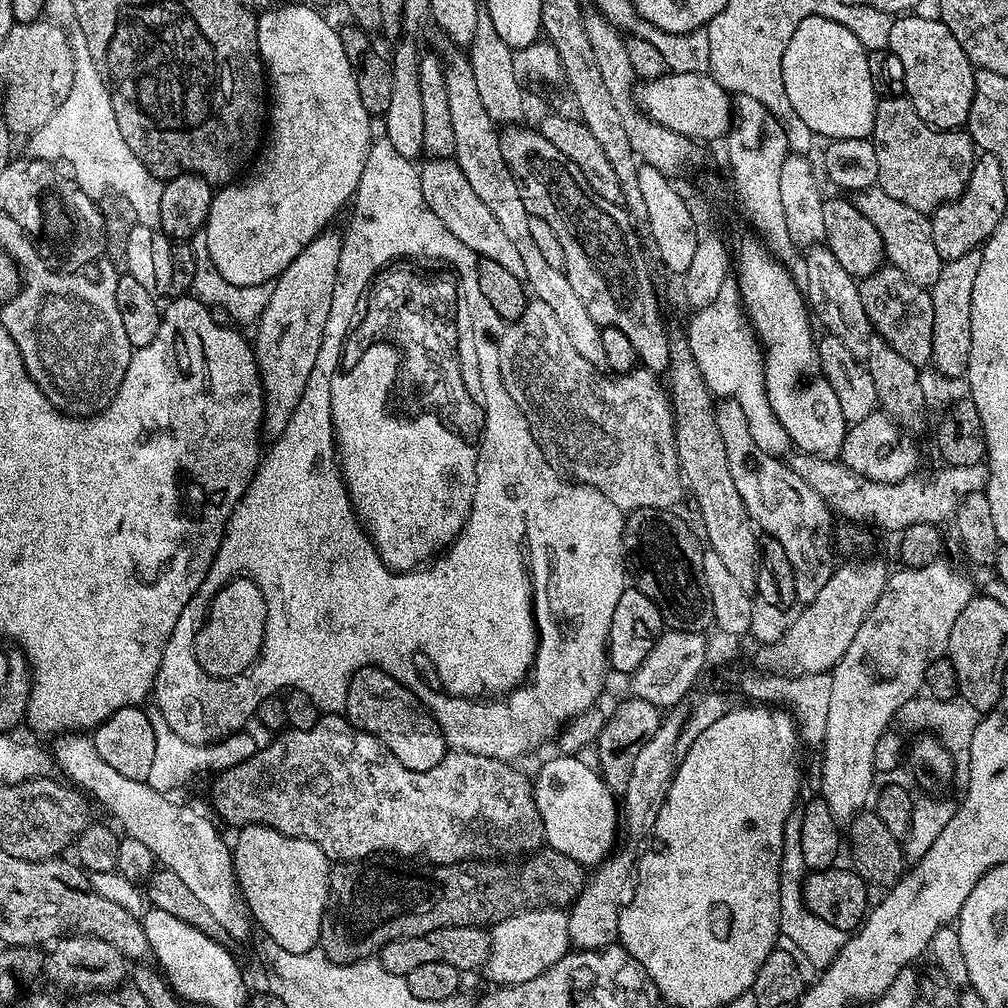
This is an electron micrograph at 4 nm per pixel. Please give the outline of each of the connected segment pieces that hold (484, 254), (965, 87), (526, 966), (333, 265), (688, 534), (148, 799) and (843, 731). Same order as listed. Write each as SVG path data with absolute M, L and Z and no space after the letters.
M456 159L428 160L419 171L426 206L442 220L450 233L470 246L477 257L498 262L498 266L510 270L510 274L523 278L526 269L522 266L521 255L510 238L506 238L502 226L498 226L498 218L494 218L494 214L490 214L490 209L482 203L482 198L474 194L474 189L470 187L470 182L466 182L466 174L462 174Z
M900 14L893 19L888 35L888 49L898 54L902 61L904 75L903 91L906 99L918 110L918 118L922 118L931 128L960 130L968 123L970 102L974 102L974 78L976 68L970 62L966 50L958 46L958 38L950 34L948 27L939 18L922 18L915 14Z
M525 908L523 912L491 925L490 954L483 964L482 974L496 986L530 982L530 978L538 978L538 974L550 970L554 962L567 956L571 942L568 912L564 908Z
M325 230L315 236L302 254L276 277L270 298L258 314L254 351L264 387L262 432L265 437L275 438L286 430L298 406L298 398L302 398L302 390L306 390L306 382L310 382L310 370L314 370L338 271L342 236L339 231L332 231Z
M635 508L624 521L624 547L640 551L635 587L658 606L665 625L673 632L699 632L712 628L712 603L702 574L704 552L688 524L666 508Z
M64 734L56 742L56 764L73 780L69 781L83 789L97 805L100 803L117 820L115 823L121 829L124 827L123 831L127 835L138 838L138 842L143 842L150 849L150 854L154 854L163 867L174 870L174 874L178 874L178 878L182 878L182 883L204 903L206 910L210 910L210 914L217 919L227 937L233 936L236 940L244 940L251 934L252 928L254 932L254 921L236 883L233 849L230 847L229 841L227 844L220 837L219 830L202 813L195 812L194 809L187 808L184 804L175 804L171 795L154 790L145 781L125 778L124 775L118 774L118 770L112 769L102 759L102 754L98 754L98 750L87 735Z
M941 558L930 562L930 566L901 567L900 572L893 571L878 602L874 602L870 614L866 614L862 626L858 626L854 642L850 642L846 654L842 654L830 673L830 711L822 726L824 761L820 764L819 795L826 806L830 806L830 814L834 814L837 824L841 826L851 824L858 813L865 811L867 804L864 803L867 800L869 803L874 792L875 746L885 732L889 731L898 708L924 688L926 666L947 653L950 630L954 630L954 618L958 618L958 614L962 614L962 610L966 610L972 601L974 589L971 578L946 561L947 559Z

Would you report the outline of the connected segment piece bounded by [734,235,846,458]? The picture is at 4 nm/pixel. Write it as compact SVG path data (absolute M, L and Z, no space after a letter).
M755 235L744 236L740 245L734 248L734 280L740 290L740 302L749 325L756 333L764 354L764 385L770 402L776 409L776 416L782 422L789 441L796 444L801 453L821 458L839 457L840 447L844 441L846 421L842 414L842 406L820 369L817 337L812 337L810 309L806 303L805 293L801 285L788 273L784 264L779 264L777 257L763 239Z

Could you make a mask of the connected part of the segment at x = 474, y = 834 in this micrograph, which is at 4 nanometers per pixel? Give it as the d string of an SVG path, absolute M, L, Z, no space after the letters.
M324 714L319 717L315 722L309 723L306 728L297 728L293 727L291 729L292 732L288 732L289 730L281 731L279 734L273 735L276 736L272 741L269 742L268 745L261 747L252 756L246 758L241 765L234 766L232 769L226 769L219 773L218 779L220 781L217 782L216 785L212 788L212 804L216 807L216 812L221 816L222 819L225 820L228 824L236 824L235 826L247 826L250 824L267 824L268 827L274 828L279 832L286 834L287 836L301 836L304 840L309 840L310 842L314 842L320 847L324 853L328 856L329 861L332 862L343 862L346 860L367 860L369 856L375 856L377 854L395 854L397 856L402 856L405 858L419 858L424 862L431 862L434 864L457 864L458 862L462 862L463 860L483 860L485 858L504 858L507 852L520 852L519 854L531 854L537 849L541 847L545 843L544 839L544 827L542 826L542 822L540 821L540 815L538 814L538 808L536 806L536 799L534 798L534 794L532 793L532 789L534 787L533 781L530 779L530 776L527 776L524 772L519 772L515 767L517 766L515 763L499 760L498 758L486 758L482 754L470 754L469 752L457 752L455 750L449 750L444 753L444 757L442 758L442 762L438 762L438 766L434 766L430 770L426 770L425 772L412 772L406 766L402 766L402 762L398 762L398 758L394 758L394 754L388 747L382 743L382 741L377 738L374 734L370 734L369 732L363 732L360 728L356 728L352 724L349 724L347 719L343 715L340 714Z

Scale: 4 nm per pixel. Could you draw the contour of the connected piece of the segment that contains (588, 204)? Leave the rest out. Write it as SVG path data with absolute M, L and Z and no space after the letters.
M508 126L500 132L502 158L518 182L529 216L542 218L558 234L564 255L564 273L586 305L594 322L617 328L630 338L639 363L657 374L668 366L669 329L664 329L660 300L636 237L633 223L623 203L596 191L577 168L535 127Z

